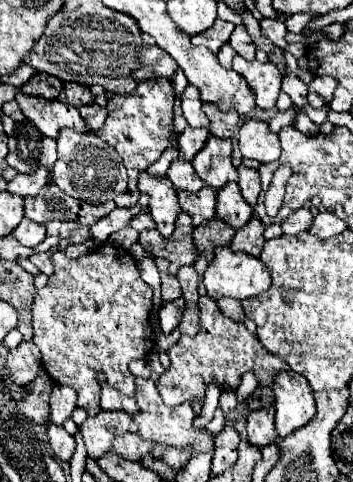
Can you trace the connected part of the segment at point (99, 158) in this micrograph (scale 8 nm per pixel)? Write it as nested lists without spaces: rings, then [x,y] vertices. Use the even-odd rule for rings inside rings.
[[[62,128],[56,142],[58,142],[58,160],[54,164],[52,178],[62,192],[88,204],[102,204],[126,192],[128,176],[122,158],[102,138],[98,138],[96,134],[80,134],[70,128]]]

